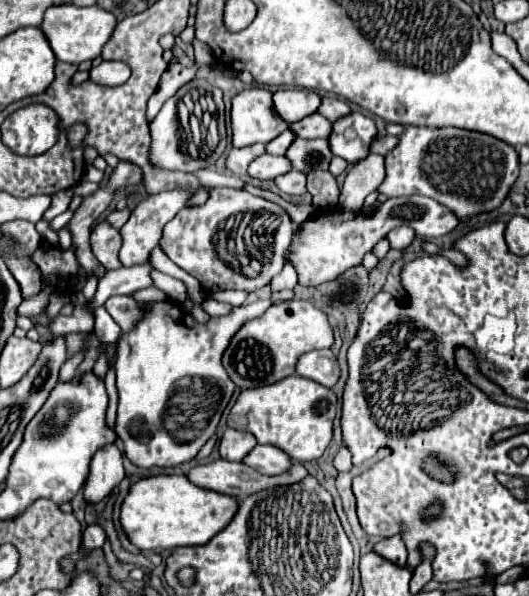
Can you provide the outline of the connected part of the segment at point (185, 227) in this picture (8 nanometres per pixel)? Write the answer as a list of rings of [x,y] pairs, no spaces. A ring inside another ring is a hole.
[[[214,187],[210,191],[210,197],[204,205],[192,205],[192,207],[186,207],[182,209],[164,229],[164,235],[162,235],[162,241],[160,241],[160,247],[162,251],[180,267],[184,269],[186,273],[190,273],[192,277],[196,277],[200,281],[200,285],[212,293],[212,291],[224,291],[224,289],[240,289],[240,291],[258,291],[262,289],[264,285],[268,285],[272,281],[272,277],[276,277],[282,267],[284,267],[284,255],[290,247],[290,241],[292,241],[292,235],[294,235],[294,223],[290,221],[288,213],[278,207],[276,203],[270,203],[266,199],[260,199],[260,197],[254,197],[250,195],[248,191],[238,191],[238,189],[226,189],[226,187]],[[248,209],[252,211],[270,211],[274,215],[278,215],[280,219],[280,225],[274,233],[274,255],[270,259],[268,265],[262,267],[262,273],[258,277],[246,277],[241,271],[237,271],[229,264],[225,263],[218,256],[216,249],[214,235],[218,233],[222,221],[228,221],[228,217],[232,217],[234,213],[246,213]]]

